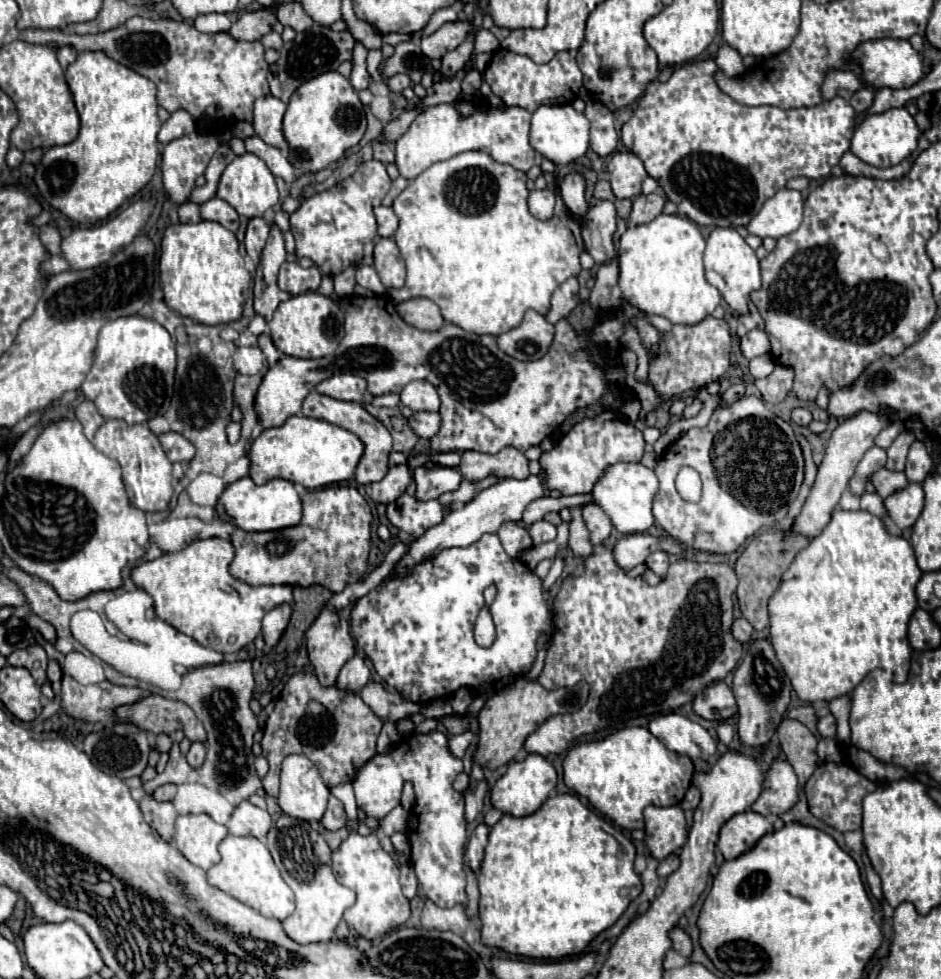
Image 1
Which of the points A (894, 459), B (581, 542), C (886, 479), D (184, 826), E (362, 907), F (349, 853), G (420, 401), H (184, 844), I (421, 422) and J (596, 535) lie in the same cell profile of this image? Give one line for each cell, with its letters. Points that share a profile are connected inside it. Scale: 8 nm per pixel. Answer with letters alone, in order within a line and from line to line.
A
B
C
D H
E F
G
I
J

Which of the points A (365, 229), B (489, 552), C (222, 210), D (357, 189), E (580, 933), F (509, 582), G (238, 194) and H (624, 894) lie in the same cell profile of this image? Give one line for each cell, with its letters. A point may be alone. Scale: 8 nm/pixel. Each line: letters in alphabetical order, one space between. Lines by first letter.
A D
B F
C
E H
G

